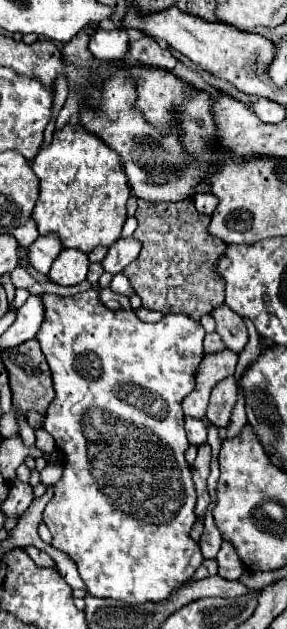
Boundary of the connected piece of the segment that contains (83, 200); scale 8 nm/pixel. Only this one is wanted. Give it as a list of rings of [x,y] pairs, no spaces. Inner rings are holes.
[[[68,123],[62,131],[56,131],[52,143],[34,157],[32,169],[40,185],[40,195],[32,213],[32,219],[36,221],[40,235],[56,233],[64,247],[74,247],[84,253],[90,253],[98,245],[110,247],[120,239],[120,233],[126,221],[126,201],[130,197],[130,187],[122,171],[120,157],[114,149],[102,143],[96,135],[86,133],[82,125]]]

